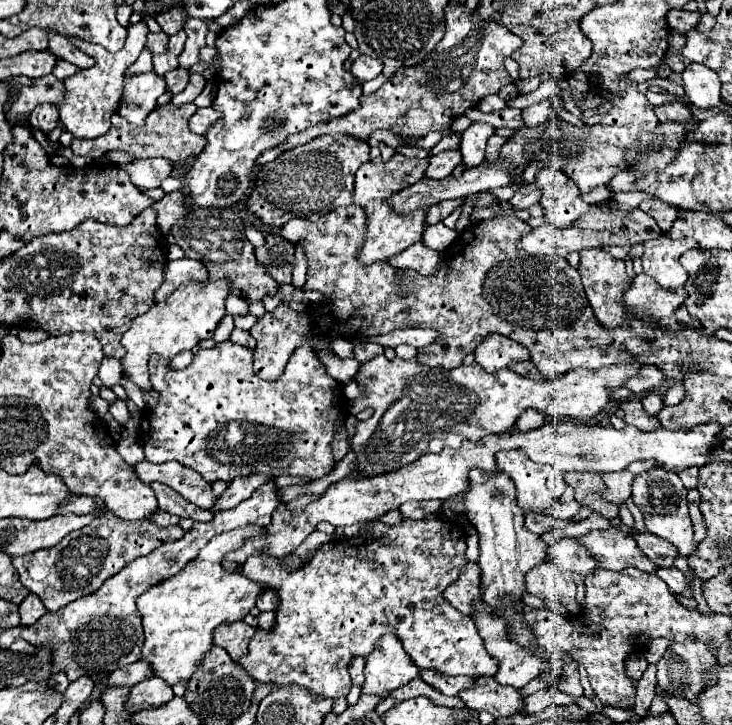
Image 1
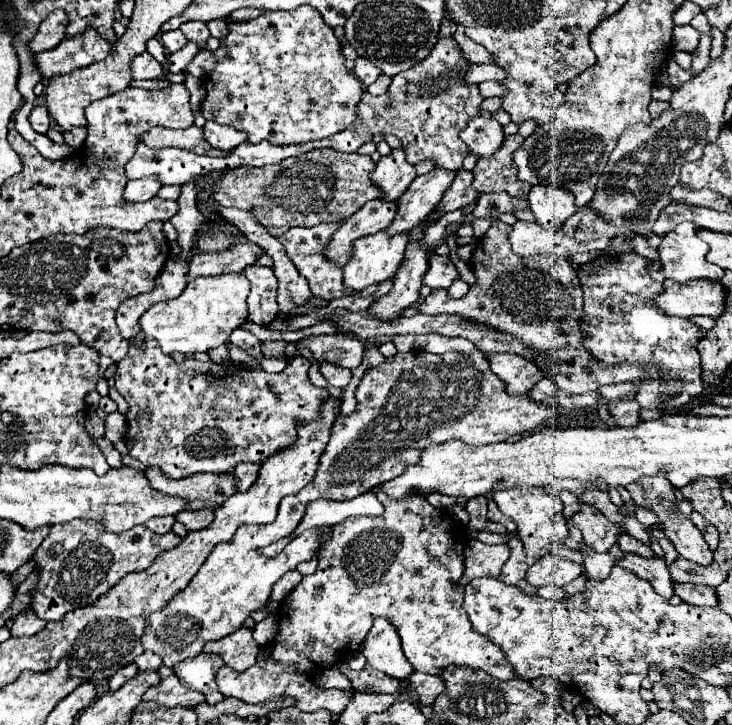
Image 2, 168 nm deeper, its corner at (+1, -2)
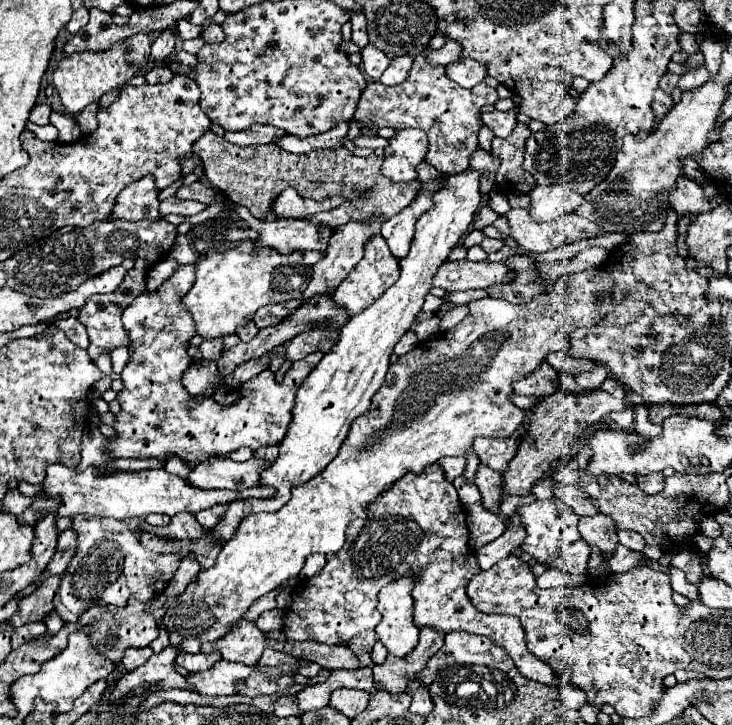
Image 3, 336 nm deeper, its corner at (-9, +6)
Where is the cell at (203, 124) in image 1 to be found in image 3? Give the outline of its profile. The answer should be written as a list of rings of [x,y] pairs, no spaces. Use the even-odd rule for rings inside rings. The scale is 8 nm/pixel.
[[[251,125],[247,131],[235,131],[235,133],[225,133],[225,139],[235,145],[269,145],[275,143],[279,137],[283,137],[283,129],[271,127],[271,125]]]

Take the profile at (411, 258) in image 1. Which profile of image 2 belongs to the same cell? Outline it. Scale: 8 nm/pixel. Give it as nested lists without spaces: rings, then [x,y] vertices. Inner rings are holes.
[[[429,253],[429,269],[425,273],[425,285],[429,285],[431,289],[435,289],[435,287],[449,289],[451,281],[457,277],[459,277],[459,273],[457,273],[455,265],[451,263],[451,259],[437,255],[437,253]]]

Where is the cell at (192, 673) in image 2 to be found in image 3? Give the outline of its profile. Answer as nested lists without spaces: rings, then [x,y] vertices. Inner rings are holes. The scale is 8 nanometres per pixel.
[[[179,653],[177,657],[177,665],[185,667],[187,671],[191,673],[197,673],[197,671],[207,671],[211,665],[215,665],[219,661],[219,653],[209,653],[209,655],[203,655],[203,653],[197,653],[197,655],[191,655],[191,653]]]

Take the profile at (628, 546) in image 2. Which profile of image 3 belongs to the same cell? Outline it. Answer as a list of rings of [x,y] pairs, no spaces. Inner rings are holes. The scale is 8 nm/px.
[[[617,531],[617,537],[619,537],[619,543],[633,549],[633,551],[643,551],[645,547],[645,541],[639,533],[635,531]]]

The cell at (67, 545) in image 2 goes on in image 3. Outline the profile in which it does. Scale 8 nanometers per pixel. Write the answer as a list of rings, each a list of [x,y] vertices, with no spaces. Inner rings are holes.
[[[73,517],[73,529],[79,535],[77,555],[61,575],[61,585],[53,599],[55,611],[63,621],[77,621],[91,607],[125,607],[131,595],[139,601],[149,601],[165,591],[181,557],[145,549],[135,535],[135,529],[139,527],[139,519],[117,521],[103,517]]]

